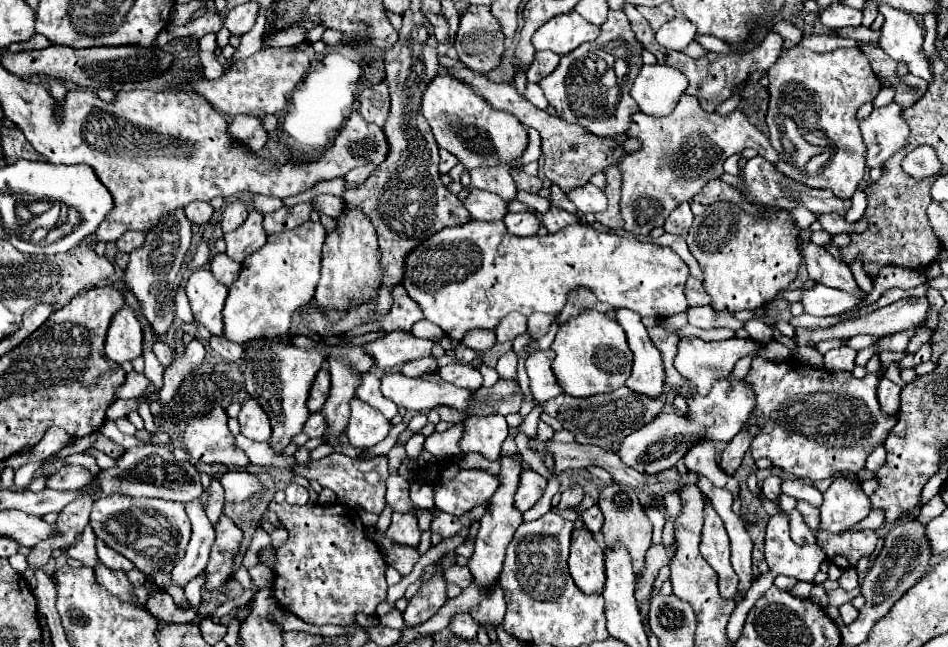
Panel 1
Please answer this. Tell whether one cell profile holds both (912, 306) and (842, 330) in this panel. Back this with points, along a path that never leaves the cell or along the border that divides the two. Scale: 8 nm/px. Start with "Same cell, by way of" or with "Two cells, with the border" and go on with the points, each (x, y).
Same cell, by way of (876, 318)

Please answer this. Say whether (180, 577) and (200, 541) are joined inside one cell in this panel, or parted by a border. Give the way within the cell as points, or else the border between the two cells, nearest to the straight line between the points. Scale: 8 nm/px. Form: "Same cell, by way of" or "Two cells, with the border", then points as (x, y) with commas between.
Same cell, by way of (191, 559)

